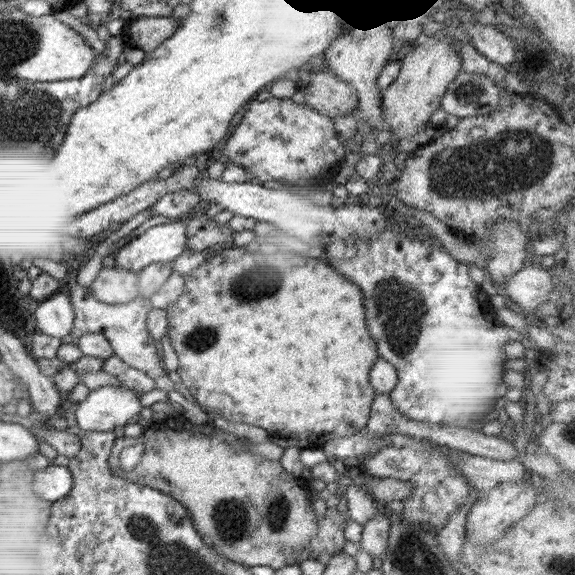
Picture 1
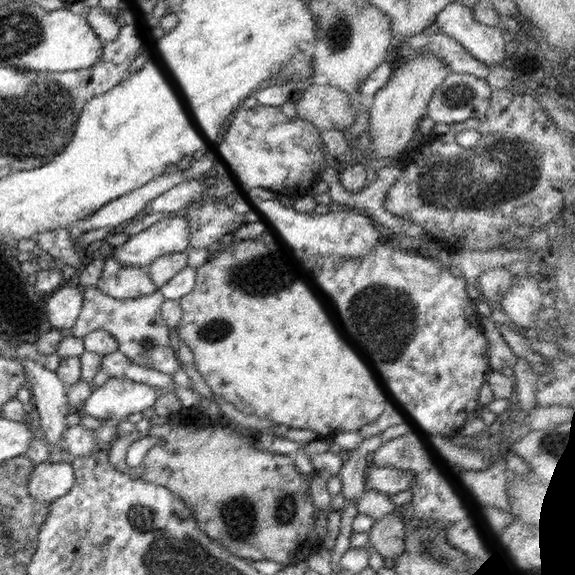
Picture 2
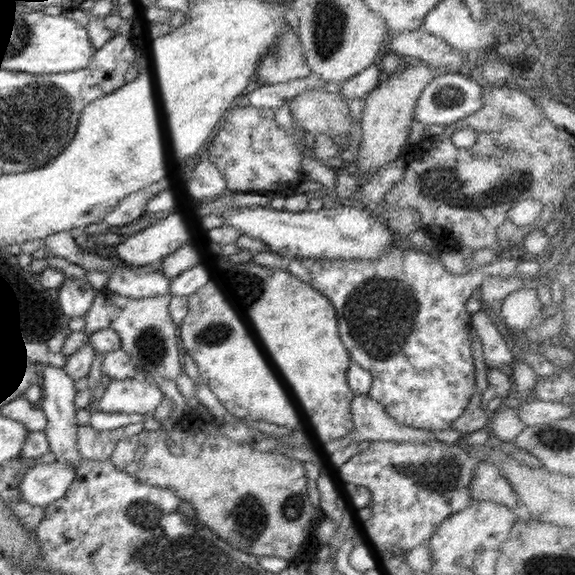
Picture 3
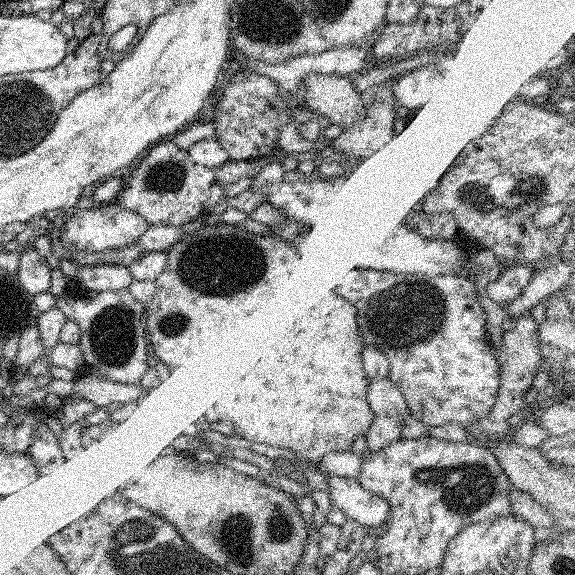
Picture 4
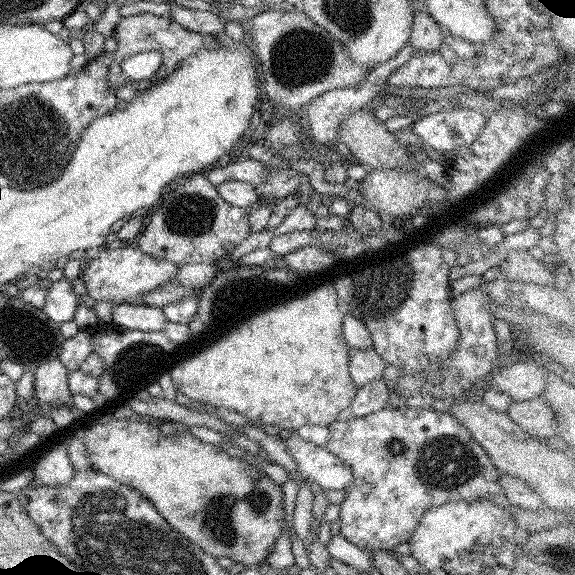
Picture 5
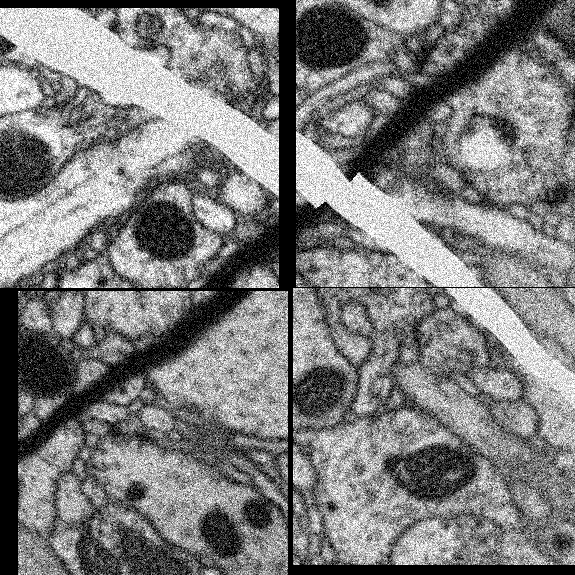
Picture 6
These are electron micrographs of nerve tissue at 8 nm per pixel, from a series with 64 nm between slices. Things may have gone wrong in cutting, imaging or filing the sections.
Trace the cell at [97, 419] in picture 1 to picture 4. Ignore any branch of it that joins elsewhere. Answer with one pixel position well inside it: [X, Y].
[97, 390]

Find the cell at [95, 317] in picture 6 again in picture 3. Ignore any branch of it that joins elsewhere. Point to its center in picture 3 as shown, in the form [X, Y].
[147, 248]

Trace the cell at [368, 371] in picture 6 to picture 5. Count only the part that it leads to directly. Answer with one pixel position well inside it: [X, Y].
[372, 399]

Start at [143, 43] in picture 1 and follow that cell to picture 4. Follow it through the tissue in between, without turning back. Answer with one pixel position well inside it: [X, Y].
[117, 12]

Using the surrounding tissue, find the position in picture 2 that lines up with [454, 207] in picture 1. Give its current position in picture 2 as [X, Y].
[440, 216]

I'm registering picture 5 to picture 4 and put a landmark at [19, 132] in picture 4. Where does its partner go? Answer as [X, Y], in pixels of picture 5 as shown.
[39, 157]

